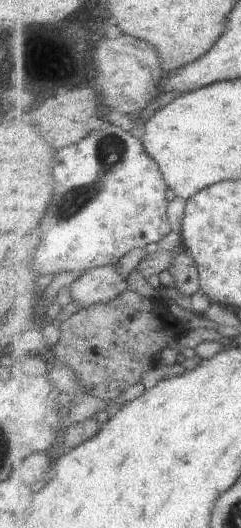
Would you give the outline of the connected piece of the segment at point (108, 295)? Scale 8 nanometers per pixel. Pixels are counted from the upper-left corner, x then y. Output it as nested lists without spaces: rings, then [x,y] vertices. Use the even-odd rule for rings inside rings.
[[[106,265],[82,273],[76,282],[70,284],[70,298],[76,300],[79,308],[96,304],[109,303],[128,291],[130,284],[116,266]]]

